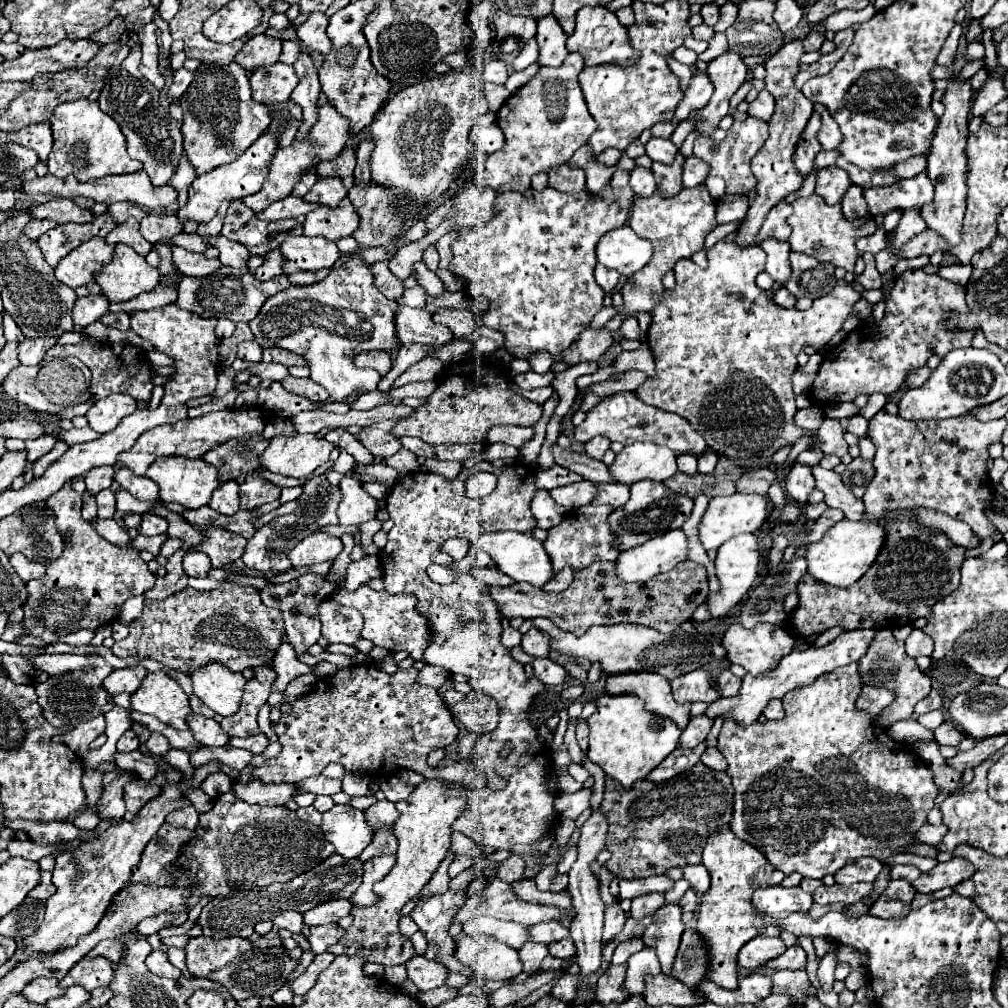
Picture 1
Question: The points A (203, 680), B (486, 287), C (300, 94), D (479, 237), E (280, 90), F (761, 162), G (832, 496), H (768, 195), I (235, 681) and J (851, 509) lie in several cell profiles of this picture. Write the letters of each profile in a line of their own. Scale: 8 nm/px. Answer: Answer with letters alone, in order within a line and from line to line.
A I
B D
C
E
F H
G J

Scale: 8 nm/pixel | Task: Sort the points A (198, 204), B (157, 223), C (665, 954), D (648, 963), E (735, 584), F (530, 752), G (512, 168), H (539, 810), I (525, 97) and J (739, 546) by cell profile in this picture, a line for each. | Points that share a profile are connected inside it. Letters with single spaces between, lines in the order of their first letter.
A
B
C
D
E J
F H
G I

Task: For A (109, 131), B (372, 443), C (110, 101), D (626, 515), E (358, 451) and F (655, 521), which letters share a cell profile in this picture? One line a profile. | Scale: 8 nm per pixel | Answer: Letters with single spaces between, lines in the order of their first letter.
A
B
C
D F
E

